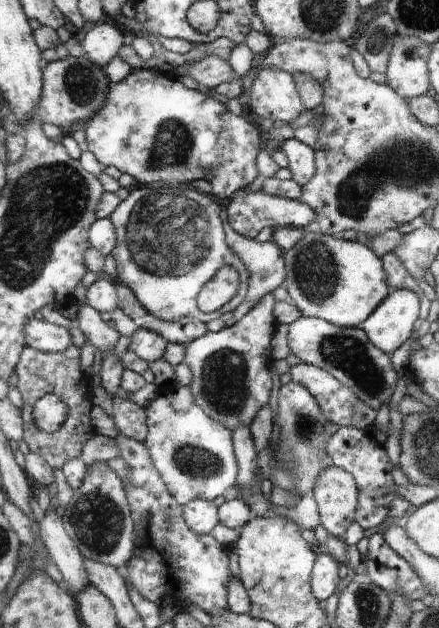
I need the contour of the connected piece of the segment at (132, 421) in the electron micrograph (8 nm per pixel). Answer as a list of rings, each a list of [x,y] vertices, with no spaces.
[[[116,396],[114,397],[114,418],[123,434],[144,443],[148,432],[144,408],[133,403],[133,400]]]

